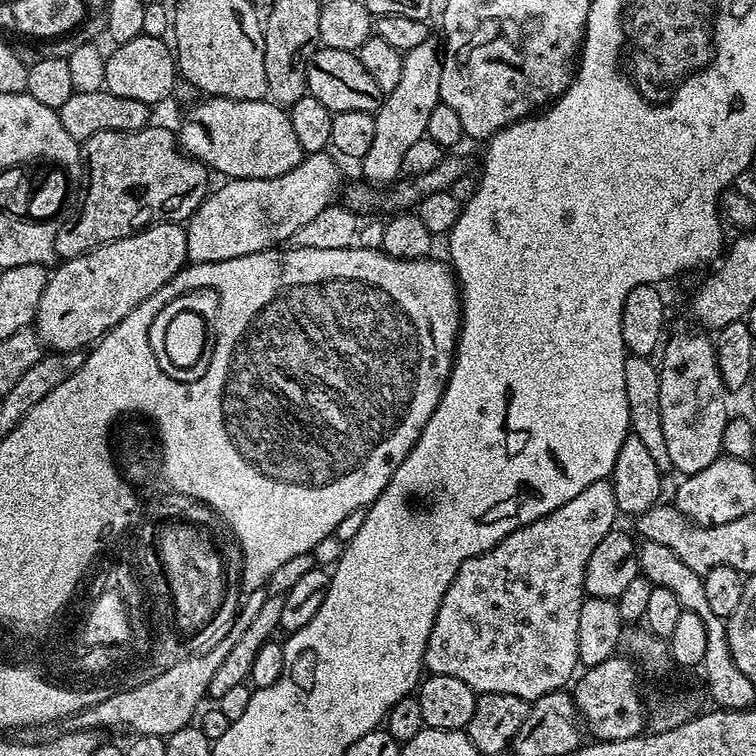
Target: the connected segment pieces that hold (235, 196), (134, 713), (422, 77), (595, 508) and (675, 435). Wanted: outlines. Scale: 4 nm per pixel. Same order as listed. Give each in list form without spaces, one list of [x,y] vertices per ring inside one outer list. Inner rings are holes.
[[[327,151],[313,152],[305,155],[294,170],[278,178],[225,181],[217,192],[215,189],[209,193],[186,222],[189,263],[220,262],[260,253],[293,239],[339,195],[342,183],[335,162],[338,163]]]
[[[263,591],[247,593],[235,609],[235,616],[229,630],[222,635],[220,641],[214,642],[210,650],[177,661],[164,673],[152,678],[150,682],[143,682],[142,685],[107,698],[104,702],[83,708],[74,717],[75,727],[80,730],[125,728],[128,734],[137,736],[154,734],[165,738],[174,734],[174,730],[189,727],[197,713],[201,711],[200,703],[208,696],[210,678],[214,678],[214,670],[218,670],[218,666],[222,666],[222,661],[226,659],[226,654],[230,654],[234,642],[238,642],[238,638],[242,638],[242,630],[247,630],[250,627],[250,621],[258,614],[264,598]]]
[[[435,39],[418,42],[409,52],[403,53],[402,78],[394,90],[381,99],[374,115],[374,146],[364,155],[359,165],[365,181],[373,186],[387,186],[402,176],[402,158],[410,145],[426,136],[426,121],[430,119],[434,106],[440,104],[442,86],[442,48]]]
[[[599,480],[586,486],[586,490],[582,490],[582,494],[570,498],[570,502],[566,502],[566,506],[558,506],[558,510],[554,510],[534,522],[521,524],[518,530],[503,533],[500,539],[493,543],[490,550],[469,560],[464,560],[462,566],[458,566],[458,574],[454,574],[454,582],[450,582],[450,586],[438,606],[438,614],[434,618],[434,626],[430,630],[430,638],[424,655],[425,669],[433,676],[450,674],[450,678],[462,678],[462,682],[466,682],[466,686],[470,686],[477,694],[481,692],[514,694],[529,702],[537,700],[542,694],[567,689],[570,681],[577,675],[580,664],[578,658],[578,610],[582,610],[582,602],[586,598],[584,591],[586,562],[590,562],[590,554],[594,554],[594,546],[598,546],[598,542],[602,542],[602,538],[606,538],[606,534],[617,527],[616,519],[618,519],[618,513],[611,483],[608,480]]]
[[[695,330],[696,332],[676,332],[667,337],[662,344],[662,353],[664,357],[658,360],[658,367],[660,370],[660,409],[662,410],[662,435],[666,438],[666,451],[670,454],[670,462],[673,469],[679,473],[681,477],[693,476],[698,474],[698,470],[706,470],[706,466],[710,466],[710,462],[714,462],[722,454],[722,430],[726,430],[726,422],[730,418],[730,411],[728,412],[728,404],[724,401],[726,389],[720,371],[716,365],[716,345],[711,339],[708,340],[703,331]]]

